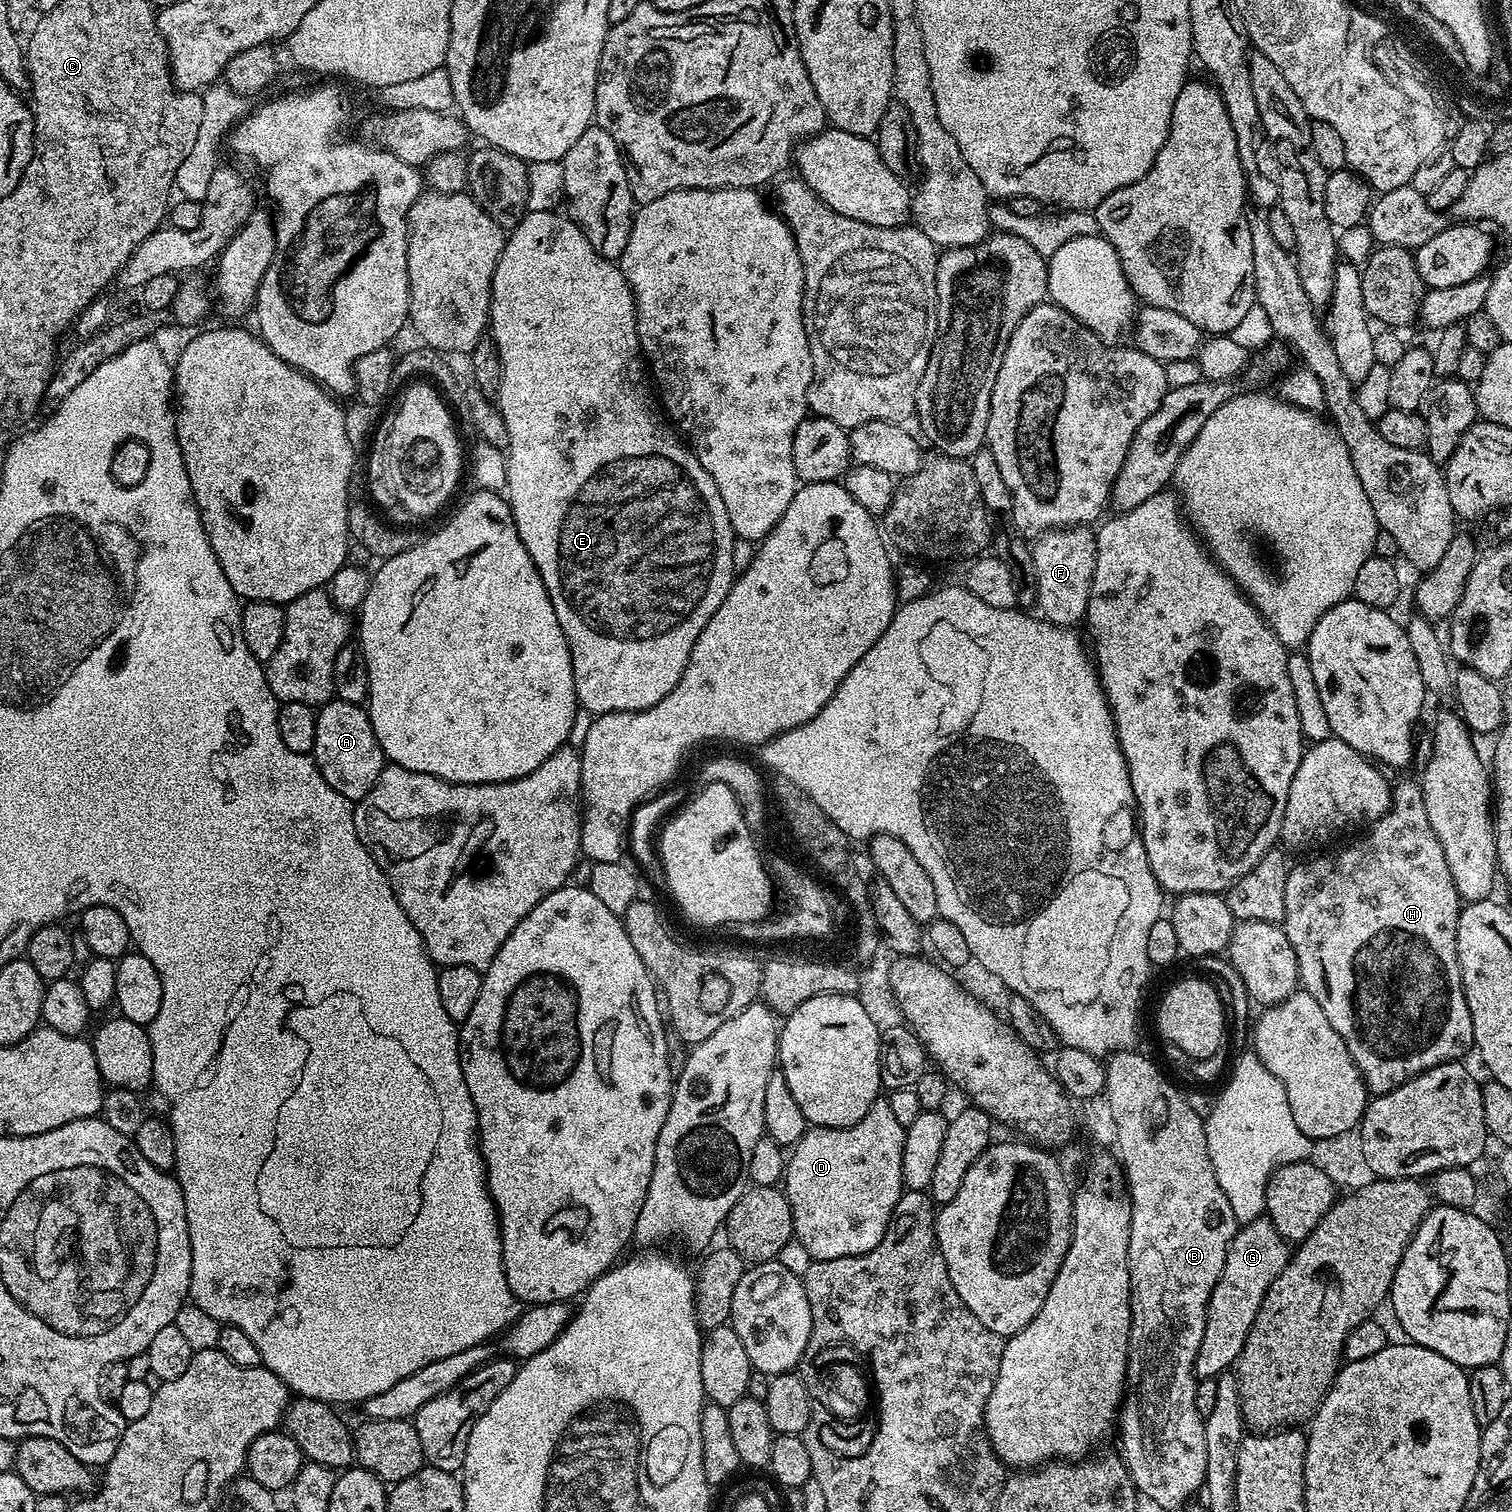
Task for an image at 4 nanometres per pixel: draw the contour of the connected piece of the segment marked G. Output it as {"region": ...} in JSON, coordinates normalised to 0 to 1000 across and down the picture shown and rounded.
{"region":[[[834,806],[818,812],[817,818],[812,825],[808,843],[800,856],[798,880],[795,880],[795,890],[791,896],[792,911],[808,910],[817,903],[843,845],[848,843],[853,833],[853,821],[847,818],[841,807]]]}

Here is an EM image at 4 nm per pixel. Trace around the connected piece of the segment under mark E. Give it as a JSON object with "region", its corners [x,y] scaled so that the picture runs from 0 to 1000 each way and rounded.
{"region":[[[367,139],[349,140],[346,143],[341,151],[335,154],[325,185],[324,224],[328,227],[331,235],[329,269],[337,286],[335,330],[343,348],[343,356],[345,356],[345,361],[348,361],[364,393],[366,406],[369,406],[369,414],[372,414],[372,419],[374,419],[380,443],[382,466],[391,472],[424,471],[438,464],[438,462],[440,462],[440,459],[448,454],[454,443],[456,430],[459,430],[459,425],[462,425],[462,419],[464,419],[472,403],[478,401],[480,393],[484,389],[485,353],[480,340],[480,335],[478,332],[478,327],[475,327],[475,321],[472,321],[472,316],[467,313],[460,300],[453,296],[450,289],[442,282],[440,276],[435,272],[435,265],[432,255],[427,251],[427,241],[425,237],[423,224],[421,220],[421,200],[412,179],[409,174],[398,171],[396,165],[390,163],[384,150],[375,142],[370,142]]]}

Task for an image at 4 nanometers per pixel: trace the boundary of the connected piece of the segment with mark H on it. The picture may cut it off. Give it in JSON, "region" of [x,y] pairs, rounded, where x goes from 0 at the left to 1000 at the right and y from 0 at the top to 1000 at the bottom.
{"region":[[[938,515],[926,516],[921,519],[921,534],[914,542],[909,543],[904,548],[900,556],[881,563],[879,566],[870,566],[863,571],[855,571],[852,575],[851,581],[851,604],[848,613],[851,620],[853,620],[853,626],[856,626],[856,631],[858,634],[860,651],[862,655],[866,656],[874,665],[877,673],[880,673],[880,679],[885,681],[888,689],[890,689],[890,694],[899,708],[902,718],[905,723],[919,722],[927,718],[936,712],[939,712],[952,704],[959,704],[966,700],[970,693],[974,692],[974,677],[972,668],[970,665],[970,657],[966,646],[964,639],[964,628],[963,618],[964,618],[964,607],[967,596],[962,586],[962,581],[959,581],[959,573],[956,573],[956,565],[954,565],[954,560],[946,546],[946,541],[943,541],[943,530],[939,522]]]}

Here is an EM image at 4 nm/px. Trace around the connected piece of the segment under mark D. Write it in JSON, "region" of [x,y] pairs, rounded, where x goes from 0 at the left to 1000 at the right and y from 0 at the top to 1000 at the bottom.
{"region":[[[581,726],[565,745],[535,745],[532,752],[523,760],[524,765],[522,762],[517,783],[520,786],[524,801],[525,819],[530,824],[533,824],[538,833],[569,831],[578,827],[578,824],[583,821],[587,810],[590,808],[591,798],[595,789],[599,788],[597,774],[598,747],[597,742],[594,742],[594,739],[589,735],[589,729],[586,726]]]}

